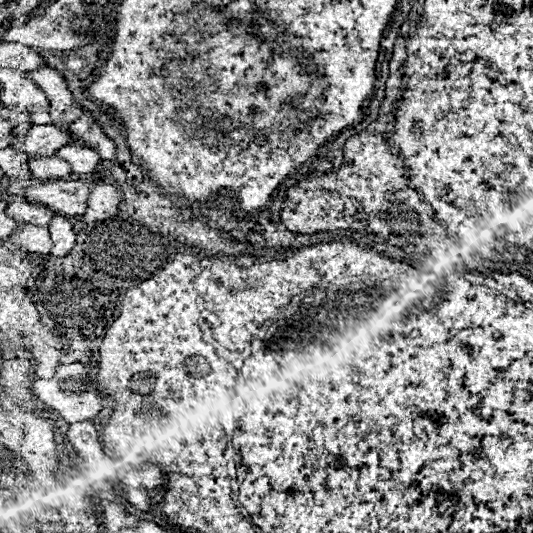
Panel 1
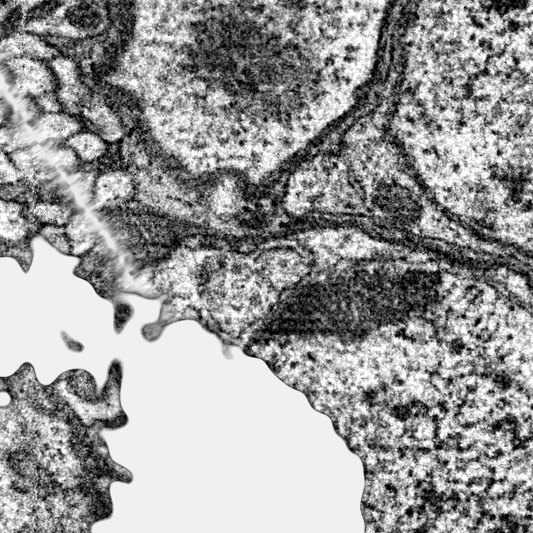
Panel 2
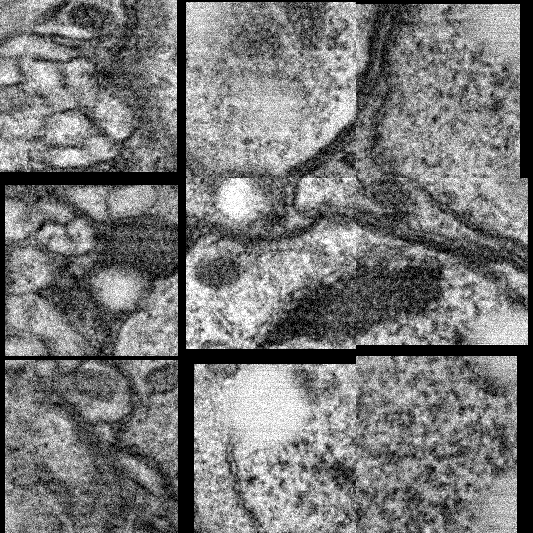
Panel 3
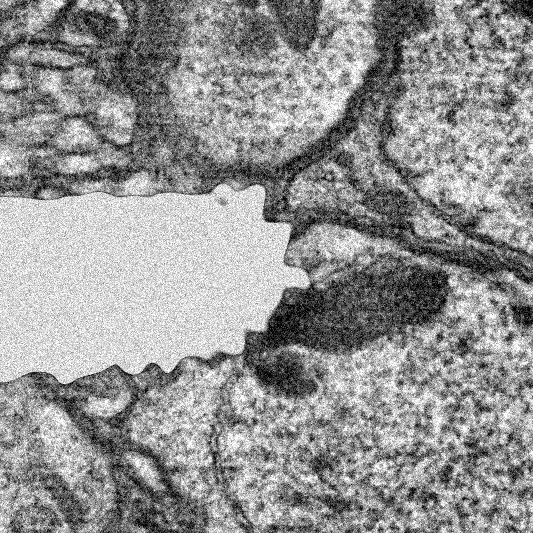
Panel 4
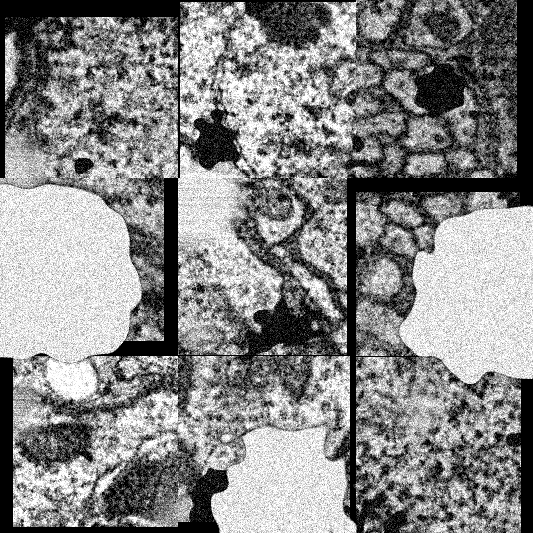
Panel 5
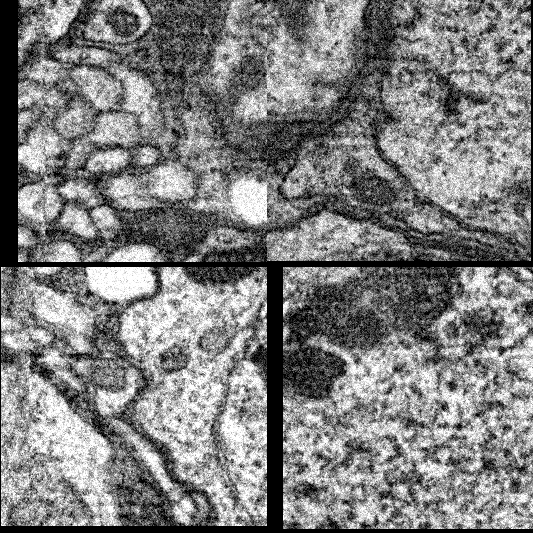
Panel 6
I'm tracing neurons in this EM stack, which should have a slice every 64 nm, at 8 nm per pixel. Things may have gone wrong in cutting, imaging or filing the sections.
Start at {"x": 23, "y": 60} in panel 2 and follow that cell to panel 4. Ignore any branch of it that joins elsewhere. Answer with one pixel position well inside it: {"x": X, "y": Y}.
{"x": 55, "y": 83}

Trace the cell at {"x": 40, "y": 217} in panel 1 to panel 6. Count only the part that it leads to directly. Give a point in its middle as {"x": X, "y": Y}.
{"x": 83, "y": 191}

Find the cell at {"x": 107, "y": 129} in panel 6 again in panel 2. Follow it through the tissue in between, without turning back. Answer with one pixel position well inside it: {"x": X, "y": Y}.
{"x": 50, "y": 131}

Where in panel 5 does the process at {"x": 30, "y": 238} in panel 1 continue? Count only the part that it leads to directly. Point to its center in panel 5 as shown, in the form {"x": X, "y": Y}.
{"x": 397, "y": 240}

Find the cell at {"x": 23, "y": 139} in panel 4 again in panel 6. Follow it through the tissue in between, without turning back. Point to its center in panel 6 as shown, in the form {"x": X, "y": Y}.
{"x": 73, "y": 124}

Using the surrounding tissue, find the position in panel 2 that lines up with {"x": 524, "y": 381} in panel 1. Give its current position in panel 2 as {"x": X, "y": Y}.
{"x": 511, "y": 379}

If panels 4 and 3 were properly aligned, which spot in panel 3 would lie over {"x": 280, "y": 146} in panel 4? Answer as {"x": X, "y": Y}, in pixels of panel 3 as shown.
{"x": 288, "y": 147}

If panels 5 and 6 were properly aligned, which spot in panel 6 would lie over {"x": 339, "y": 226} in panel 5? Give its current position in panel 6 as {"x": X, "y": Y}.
{"x": 172, "y": 397}

